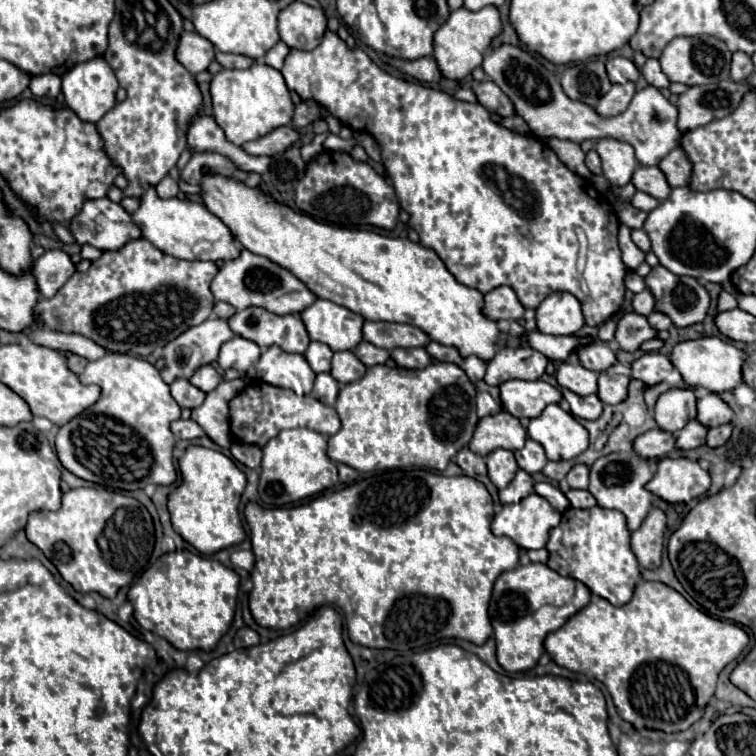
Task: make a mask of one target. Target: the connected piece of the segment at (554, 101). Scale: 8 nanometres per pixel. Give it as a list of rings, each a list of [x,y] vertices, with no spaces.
[[[500,45],[498,49],[488,51],[482,69],[492,81],[496,81],[496,85],[500,85],[500,89],[504,89],[504,93],[508,93],[508,97],[512,97],[516,113],[528,123],[530,131],[538,137],[558,137],[574,143],[612,137],[630,143],[636,151],[638,163],[642,165],[658,165],[672,149],[680,145],[682,133],[676,125],[678,109],[652,85],[638,91],[630,101],[628,109],[622,111],[620,115],[602,117],[594,107],[582,101],[572,101],[562,91],[556,77],[550,71],[546,71],[534,59],[534,55],[530,55],[520,47]]]

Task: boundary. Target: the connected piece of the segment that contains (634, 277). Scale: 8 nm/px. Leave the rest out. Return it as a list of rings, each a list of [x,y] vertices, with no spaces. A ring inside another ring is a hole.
[[[628,270],[624,281],[626,288],[635,294],[646,289],[644,278],[632,270]]]

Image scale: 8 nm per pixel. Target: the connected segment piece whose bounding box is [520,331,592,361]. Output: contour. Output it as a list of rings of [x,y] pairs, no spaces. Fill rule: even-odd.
[[[540,331],[536,333],[526,333],[520,341],[520,345],[530,345],[532,349],[544,353],[548,359],[560,359],[564,361],[568,355],[574,353],[574,347],[586,345],[592,339],[578,339],[578,337],[552,337],[552,335],[544,335]]]

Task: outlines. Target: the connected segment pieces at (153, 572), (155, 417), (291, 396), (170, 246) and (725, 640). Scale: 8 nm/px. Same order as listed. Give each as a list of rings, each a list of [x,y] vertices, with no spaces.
[[[174,551],[166,553],[152,565],[148,571],[142,573],[138,583],[134,583],[128,591],[128,601],[134,605],[134,617],[136,621],[146,629],[160,637],[164,637],[168,643],[172,643],[180,651],[212,651],[220,637],[228,631],[234,611],[236,611],[236,597],[238,597],[238,575],[236,571],[224,567],[220,561],[204,559],[190,551]]]
[[[106,353],[102,359],[90,361],[80,375],[82,383],[96,383],[102,389],[100,399],[74,417],[70,423],[62,425],[56,435],[56,453],[60,463],[80,479],[122,491],[144,489],[146,485],[172,485],[176,481],[174,469],[174,435],[170,431],[170,423],[180,419],[180,407],[170,395],[170,387],[162,381],[156,367],[140,357],[132,357],[126,353]]]
[[[252,381],[238,397],[230,401],[230,429],[236,441],[258,443],[264,447],[272,437],[288,427],[308,427],[322,435],[334,435],[340,429],[340,417],[334,407],[316,401],[312,395],[298,397],[290,389],[274,387],[264,381]]]
[[[148,189],[148,193],[140,197],[140,207],[132,213],[132,221],[144,239],[148,239],[162,253],[168,253],[176,259],[226,261],[228,257],[236,257],[236,249],[240,249],[228,227],[204,205],[188,199],[180,201],[176,197],[160,199],[156,189]]]
[[[644,581],[636,585],[632,601],[622,607],[614,607],[610,601],[592,595],[592,601],[582,611],[546,637],[544,647],[560,667],[582,675],[592,675],[604,683],[612,695],[618,715],[636,729],[678,733],[686,731],[702,717],[716,691],[720,671],[746,649],[748,641],[750,637],[742,627],[694,609],[676,589],[664,583]]]

